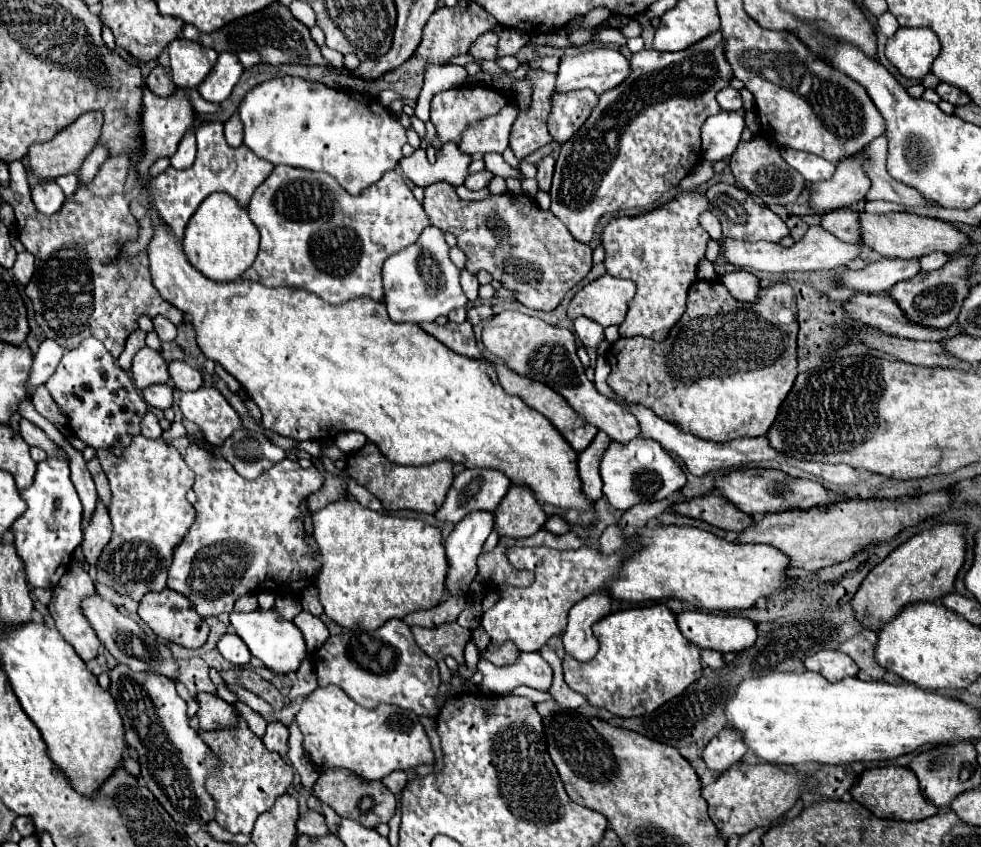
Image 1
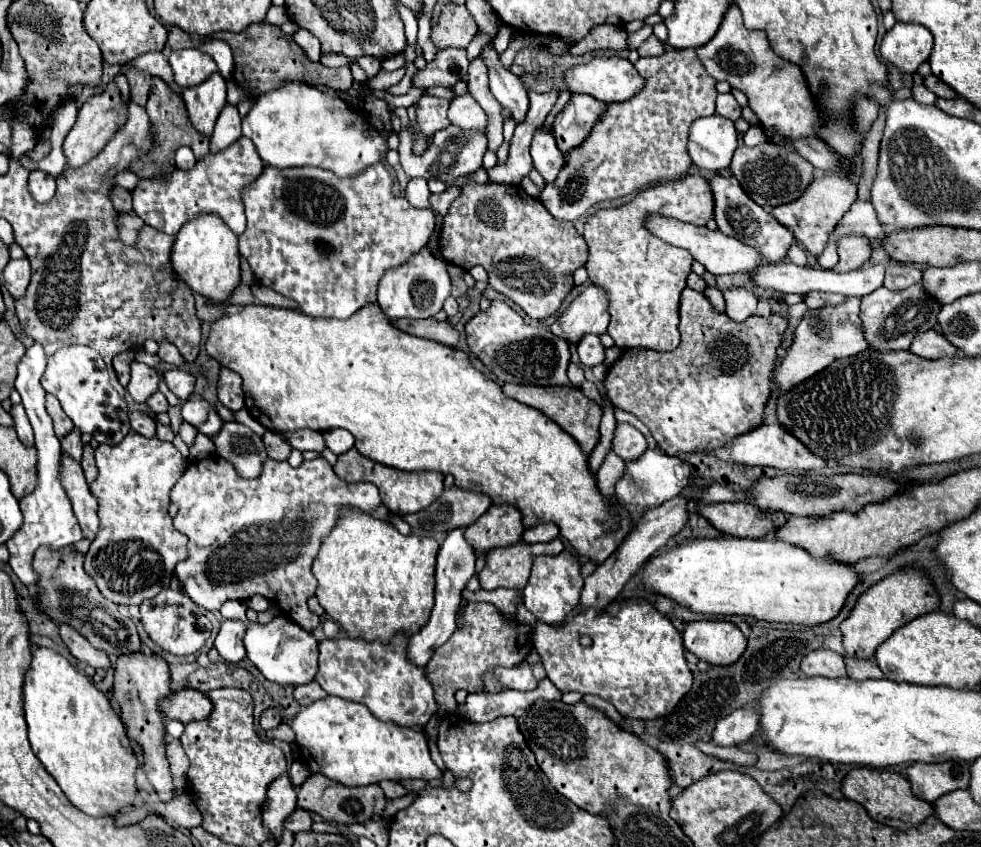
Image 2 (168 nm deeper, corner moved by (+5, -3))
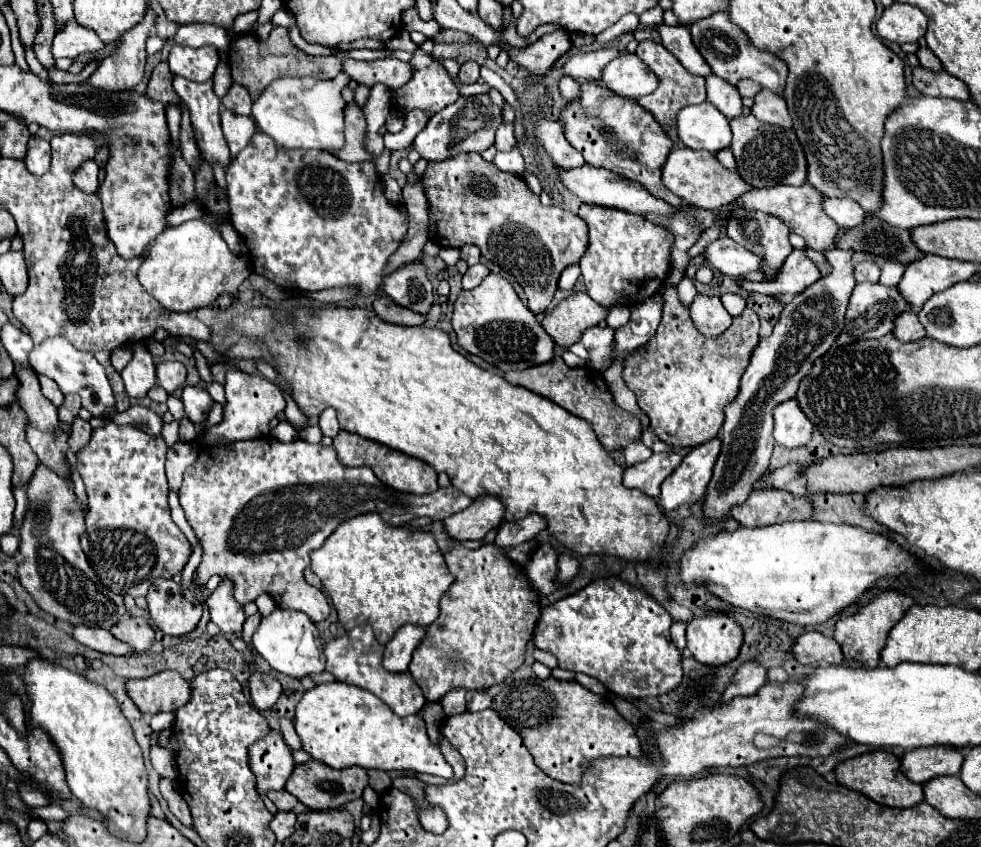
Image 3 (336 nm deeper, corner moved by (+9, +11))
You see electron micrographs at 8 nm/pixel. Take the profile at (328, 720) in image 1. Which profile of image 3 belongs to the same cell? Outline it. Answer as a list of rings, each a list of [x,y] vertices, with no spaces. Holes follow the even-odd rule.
[[[332,682],[332,684],[320,684],[308,690],[302,700],[296,706],[296,718],[294,726],[298,736],[302,738],[304,750],[314,758],[324,762],[330,768],[350,768],[350,766],[362,766],[366,770],[412,770],[412,772],[426,772],[442,778],[452,778],[452,768],[444,760],[438,744],[434,744],[426,734],[424,720],[416,716],[400,718],[396,716],[378,696],[374,696],[368,690],[362,690],[358,686]]]

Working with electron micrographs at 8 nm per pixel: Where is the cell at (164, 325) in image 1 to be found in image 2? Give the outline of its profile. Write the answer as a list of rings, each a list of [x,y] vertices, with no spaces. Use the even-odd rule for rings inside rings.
[[[160,340],[158,346],[160,346],[160,348],[158,348],[158,356],[160,356],[164,362],[170,362],[170,364],[174,364],[174,366],[184,364],[184,358],[180,356],[178,348],[172,346],[170,340]]]

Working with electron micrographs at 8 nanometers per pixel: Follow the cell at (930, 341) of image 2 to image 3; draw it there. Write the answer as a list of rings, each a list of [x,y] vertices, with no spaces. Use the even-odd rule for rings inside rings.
[[[906,310],[904,314],[900,314],[900,318],[896,318],[894,328],[892,328],[892,336],[902,342],[920,340],[920,338],[924,338],[924,328],[920,326],[916,314],[912,310]]]

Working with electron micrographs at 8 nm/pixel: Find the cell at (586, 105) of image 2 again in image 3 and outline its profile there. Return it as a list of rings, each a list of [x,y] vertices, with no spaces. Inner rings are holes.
[[[586,82],[586,84],[582,84],[582,98],[572,100],[572,102],[568,102],[566,108],[562,108],[562,120],[564,120],[566,140],[584,156],[584,160],[590,166],[606,168],[606,170],[612,170],[614,174],[620,174],[632,182],[640,182],[640,186],[644,186],[652,196],[656,196],[672,206],[684,204],[684,200],[680,196],[672,194],[670,190],[664,190],[664,184],[660,178],[660,170],[672,150],[672,140],[662,130],[662,126],[652,118],[652,114],[648,114],[648,110],[644,110],[636,100],[618,96],[598,82]]]

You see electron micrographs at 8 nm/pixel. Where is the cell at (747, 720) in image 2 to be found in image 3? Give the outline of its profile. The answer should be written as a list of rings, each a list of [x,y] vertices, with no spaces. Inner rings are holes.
[[[744,662],[740,670],[736,670],[736,678],[728,684],[728,690],[724,690],[722,702],[730,702],[734,696],[750,696],[756,694],[758,688],[762,688],[766,682],[766,670],[764,666],[756,666],[756,662]]]

